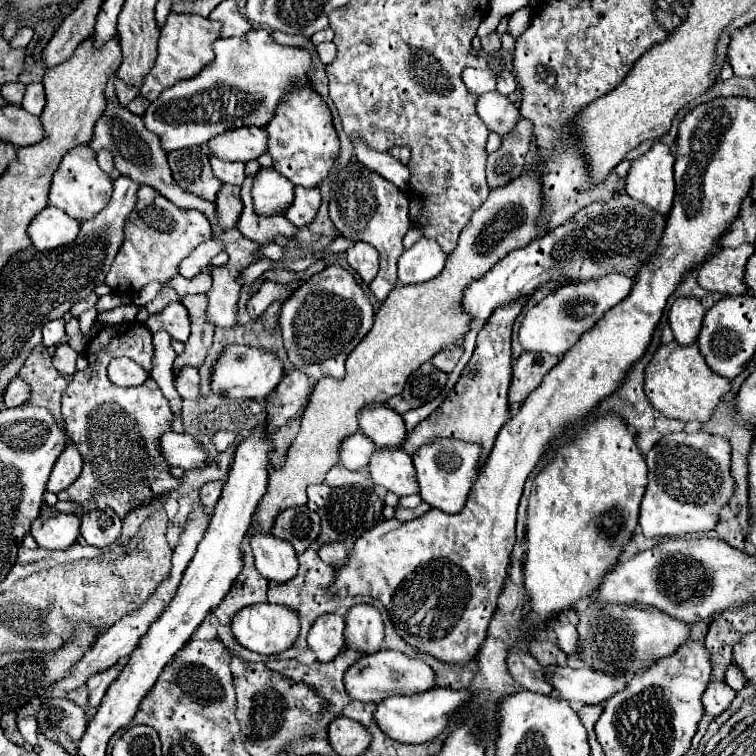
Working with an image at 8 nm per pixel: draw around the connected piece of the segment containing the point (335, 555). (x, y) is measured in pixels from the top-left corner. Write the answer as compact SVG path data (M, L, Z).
M330 542L330 544L322 544L320 550L318 550L318 556L326 562L326 564L332 564L332 566L338 566L346 560L348 556L348 550L344 544L340 542Z

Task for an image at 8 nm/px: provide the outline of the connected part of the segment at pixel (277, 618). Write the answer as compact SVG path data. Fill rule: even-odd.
M262 602L262 604L254 604L248 608L242 608L234 620L232 620L232 632L236 636L236 640L258 654L280 654L284 650L288 650L294 640L300 634L300 622L296 612L292 612L290 608L284 608L280 604L270 604L270 602Z

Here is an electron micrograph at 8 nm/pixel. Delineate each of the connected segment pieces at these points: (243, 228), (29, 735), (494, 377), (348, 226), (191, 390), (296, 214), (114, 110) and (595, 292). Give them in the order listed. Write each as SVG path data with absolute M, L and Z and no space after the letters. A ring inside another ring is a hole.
M248 176L242 184L242 202L244 202L244 210L240 216L240 222L236 224L236 228L252 242L256 244L266 244L272 242L274 236L284 234L284 236L296 236L298 228L294 228L282 214L274 214L274 216L260 216L254 212L254 204L250 198L250 186L252 186L252 178Z
M28 716L28 718L16 718L16 724L18 724L18 730L20 730L20 734L24 736L24 740L28 742L28 744L32 744L32 746L36 746L38 744L38 738L36 738L36 718L34 716Z
M528 298L516 300L510 306L496 308L496 312L492 312L484 328L478 332L474 354L470 362L464 366L462 376L448 392L446 400L438 406L438 412L430 414L412 432L408 432L404 444L400 446L404 452L414 454L424 444L436 442L440 438L456 438L456 440L478 444L482 448L480 464L486 462L498 430L510 420L510 410L508 410L508 386L512 380L510 334L512 334L512 324L520 314L522 306L526 304L526 300Z
M350 162L348 166L336 172L330 192L330 220L338 228L338 232L346 238L368 242L380 254L380 270L376 278L370 282L370 292L384 302L388 292L396 286L396 262L404 252L402 238L410 228L408 220L408 198L402 190L398 190L392 182L382 176L366 170L358 162Z
M184 366L176 376L174 376L174 386L182 398L196 400L198 398L198 370L194 366Z
M296 186L294 192L294 202L290 208L284 212L284 216L294 224L294 226L306 226L314 220L318 208L320 208L320 190L318 188L302 188Z
M106 100L106 108L102 112L102 116L98 118L96 126L94 126L94 134L92 134L92 140L88 144L94 152L100 152L100 150L108 150L114 158L114 166L116 170L122 174L122 176L128 176L132 180L136 180L138 184L148 184L152 188L156 188L164 198L168 198L170 202L174 202L176 206L180 208L190 208L190 210L198 210L202 212L208 222L212 226L218 224L218 214L216 214L216 204L210 202L210 200L204 200L200 196L194 196L186 190L182 190L174 178L172 178L172 172L170 172L170 166L166 162L166 152L160 144L160 138L150 132L146 126L144 126L144 120L142 116L136 116L132 112L128 112L120 102L112 102L112 100Z
M608 274L590 282L570 282L554 288L544 300L528 310L520 324L518 340L528 352L548 352L562 358L578 338L594 328L594 324L616 304L620 304L632 290L632 280L620 274Z

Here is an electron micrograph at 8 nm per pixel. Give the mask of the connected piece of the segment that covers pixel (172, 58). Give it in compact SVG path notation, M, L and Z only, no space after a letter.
M170 12L166 24L160 28L160 40L158 40L158 58L152 66L152 70L144 76L140 94L148 98L150 102L158 98L158 94L164 88L174 86L180 80L196 76L210 60L214 60L212 42L220 38L220 22L202 18L198 14L176 14Z

